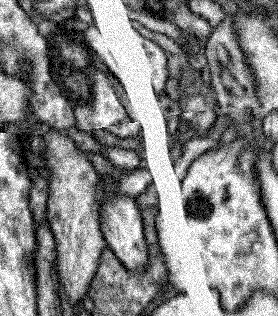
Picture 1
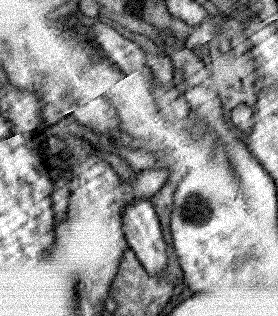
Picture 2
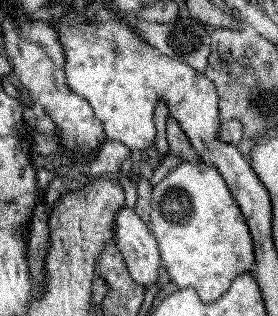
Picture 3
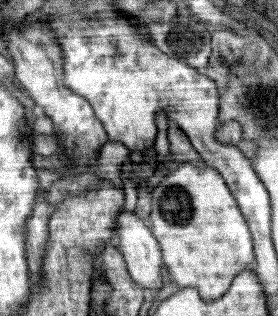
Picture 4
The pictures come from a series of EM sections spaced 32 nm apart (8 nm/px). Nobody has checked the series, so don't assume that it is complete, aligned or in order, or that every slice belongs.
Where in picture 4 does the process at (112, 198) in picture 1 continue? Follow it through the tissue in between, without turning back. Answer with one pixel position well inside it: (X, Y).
(138, 245)

